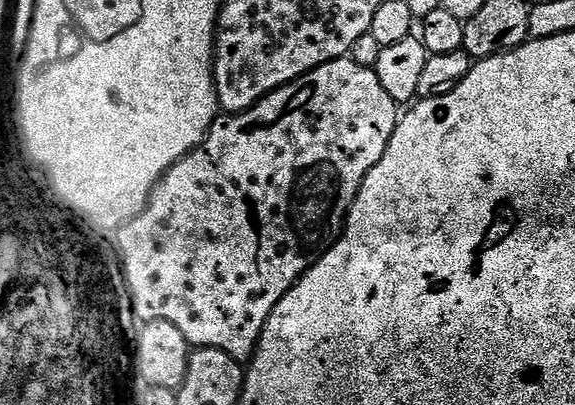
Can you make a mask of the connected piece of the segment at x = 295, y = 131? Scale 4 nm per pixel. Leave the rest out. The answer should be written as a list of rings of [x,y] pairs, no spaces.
[[[350,56],[321,64],[316,70],[310,70],[287,86],[267,94],[242,114],[216,117],[207,139],[163,173],[163,179],[153,188],[142,212],[120,226],[114,235],[113,246],[118,253],[119,263],[123,265],[123,275],[127,281],[127,291],[131,293],[131,306],[135,309],[136,319],[144,323],[168,322],[177,328],[177,332],[181,332],[181,336],[185,336],[188,347],[217,348],[236,358],[239,363],[246,363],[255,353],[255,345],[275,305],[294,288],[303,273],[342,231],[365,176],[377,165],[381,156],[385,156],[385,148],[389,148],[389,140],[400,117],[400,107],[393,96],[381,88],[381,80],[377,80],[374,69],[357,64]]]

